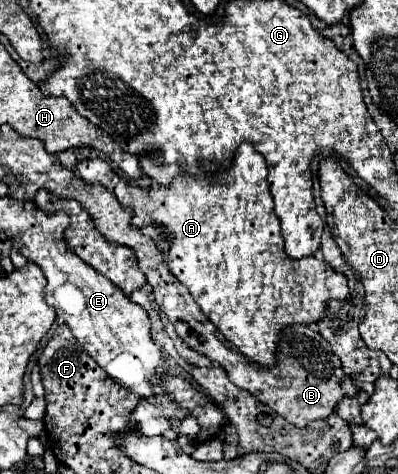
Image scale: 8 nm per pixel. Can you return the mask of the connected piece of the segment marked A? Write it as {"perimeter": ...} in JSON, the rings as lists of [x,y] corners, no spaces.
{"perimeter":[[[251,141],[239,145],[231,165],[219,169],[215,181],[209,177],[179,177],[179,181],[171,181],[169,187],[143,189],[121,179],[111,167],[105,167],[103,159],[83,159],[79,161],[77,171],[83,181],[105,185],[117,195],[121,205],[135,209],[131,225],[137,225],[157,243],[165,257],[169,257],[173,275],[191,291],[201,311],[225,335],[225,339],[259,365],[271,367],[275,363],[275,347],[281,329],[295,323],[317,323],[331,299],[345,299],[349,295],[347,277],[333,271],[329,263],[319,261],[317,257],[305,257],[301,261],[291,261],[291,257],[287,257],[279,217],[275,217],[273,197],[267,183],[267,161],[253,149]]]}

